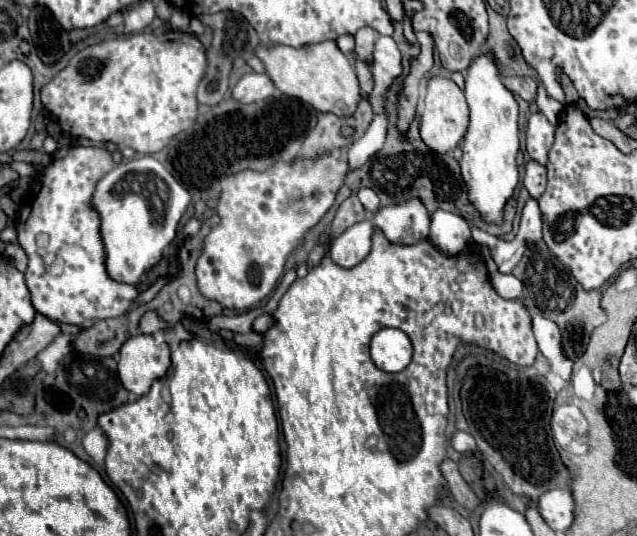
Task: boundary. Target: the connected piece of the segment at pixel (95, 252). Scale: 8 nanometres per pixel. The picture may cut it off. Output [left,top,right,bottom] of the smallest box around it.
[16,145,138,325]

